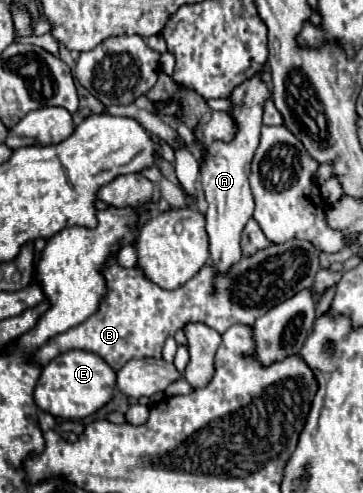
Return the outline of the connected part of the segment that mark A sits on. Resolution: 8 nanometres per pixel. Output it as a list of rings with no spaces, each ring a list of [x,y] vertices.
[[[260,74],[246,80],[238,88],[232,90],[230,100],[234,102],[232,116],[240,128],[232,142],[214,142],[206,156],[200,162],[200,182],[204,188],[204,196],[208,202],[206,210],[206,232],[210,236],[210,266],[216,274],[226,274],[230,266],[234,266],[242,258],[240,238],[246,222],[254,212],[254,198],[248,184],[250,162],[258,148],[260,128],[262,128],[262,104],[270,98],[270,90],[260,80]]]

